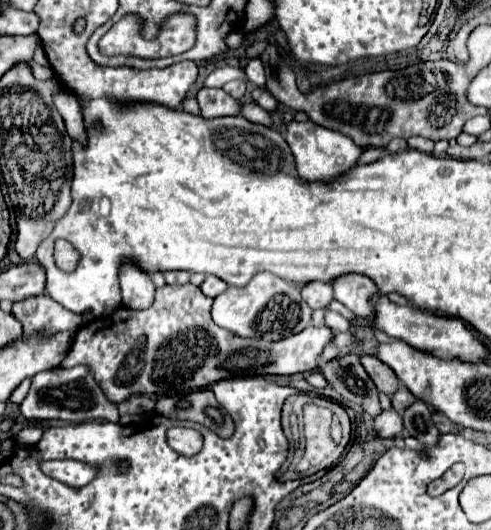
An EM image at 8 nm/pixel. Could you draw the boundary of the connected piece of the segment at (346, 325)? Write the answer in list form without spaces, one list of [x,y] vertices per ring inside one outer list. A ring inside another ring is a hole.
[[[326,311],[326,327],[334,329],[334,331],[348,331],[350,329],[350,321],[344,319],[340,313]]]

